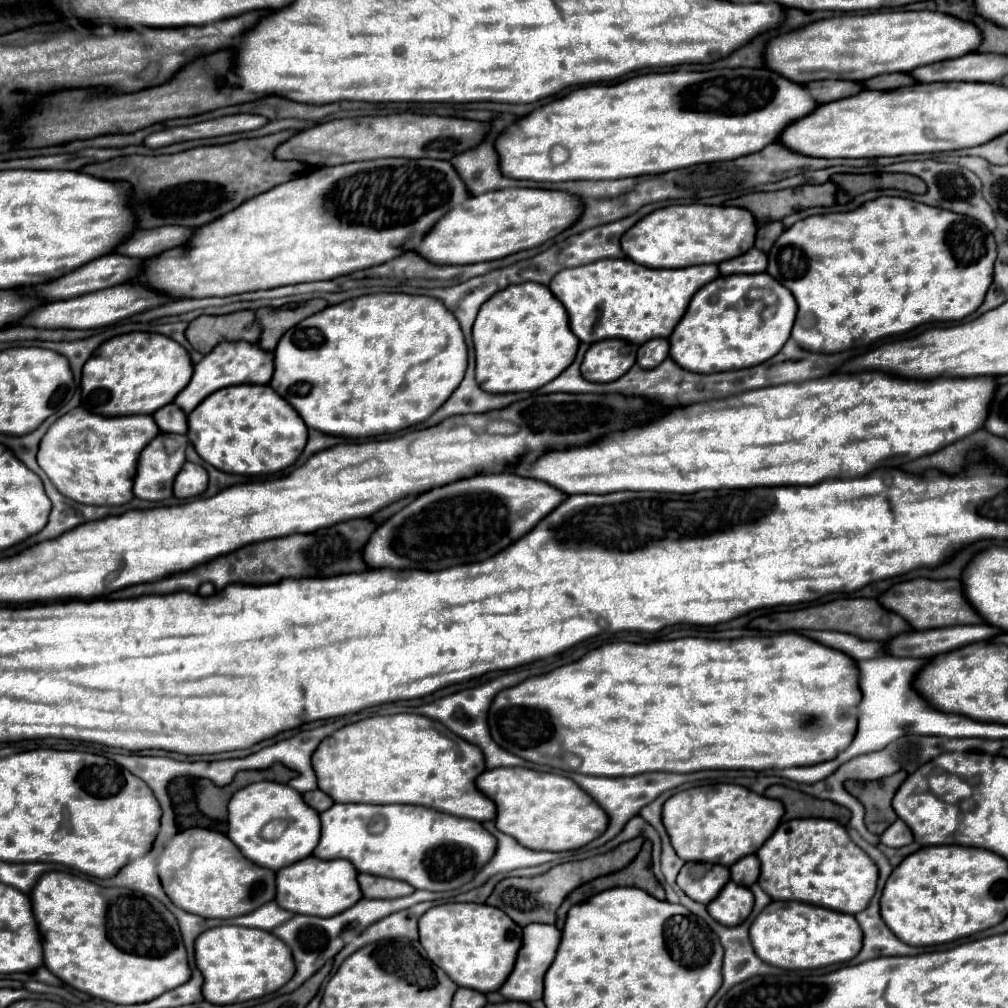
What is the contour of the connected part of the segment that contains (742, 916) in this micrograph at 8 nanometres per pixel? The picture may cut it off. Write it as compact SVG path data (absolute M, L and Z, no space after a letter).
M729 881L723 891L707 905L709 915L721 925L739 925L743 923L753 909L753 893Z

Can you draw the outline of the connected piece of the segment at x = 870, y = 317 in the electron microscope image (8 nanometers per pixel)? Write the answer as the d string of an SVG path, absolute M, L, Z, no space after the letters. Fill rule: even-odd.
M877 197L855 211L813 215L785 229L769 251L767 273L781 281L799 305L791 337L803 349L837 353L851 347L867 347L883 337L901 335L925 323L965 319L983 303L993 281L995 259L997 245L983 223L903 197ZM785 247L803 253L807 263L803 275L801 261L779 261L779 253Z

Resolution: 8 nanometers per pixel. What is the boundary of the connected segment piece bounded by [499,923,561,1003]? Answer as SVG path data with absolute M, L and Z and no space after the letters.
M535 923L535 925L527 925L523 929L523 945L517 953L517 961L515 961L515 969L511 971L511 975L507 977L507 981L501 985L499 993L505 999L511 1001L537 1001L543 997L543 977L551 965L551 961L555 959L557 947L561 941L561 931L555 925L545 925L545 923Z

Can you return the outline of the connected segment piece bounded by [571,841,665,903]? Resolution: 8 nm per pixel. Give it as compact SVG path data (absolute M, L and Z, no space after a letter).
M649 841L643 843L641 853L625 869L615 871L611 875L597 877L597 879L581 885L579 889L575 889L571 893L571 901L579 903L579 901L585 901L585 899L589 899L591 895L595 895L599 891L619 887L619 885L623 885L623 887L625 885L635 885L635 887L647 891L649 895L653 895L657 899L665 899L665 891L663 891L663 887L659 885L659 881L655 879L655 875L651 871L651 843Z

